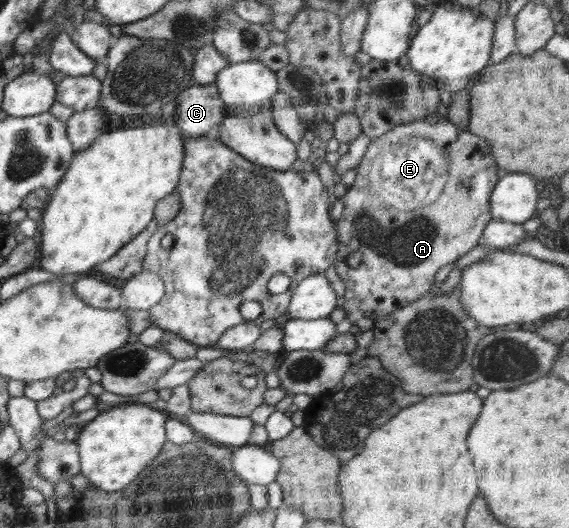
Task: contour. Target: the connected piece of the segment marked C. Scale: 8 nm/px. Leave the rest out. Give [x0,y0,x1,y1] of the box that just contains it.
[175,82,226,138]

